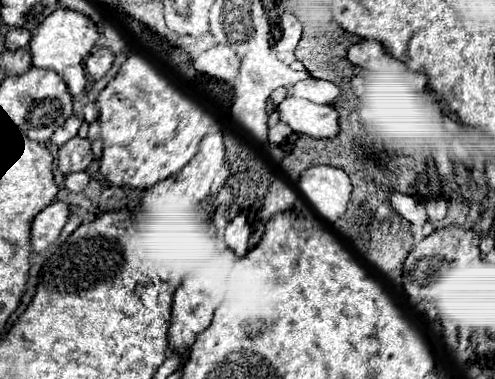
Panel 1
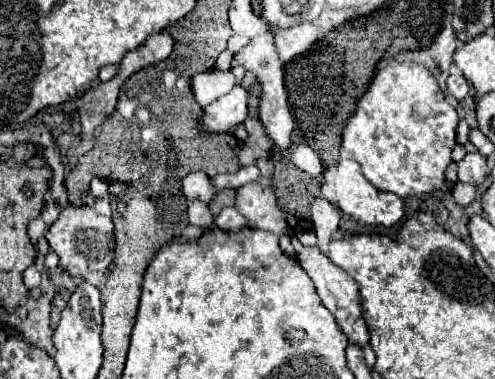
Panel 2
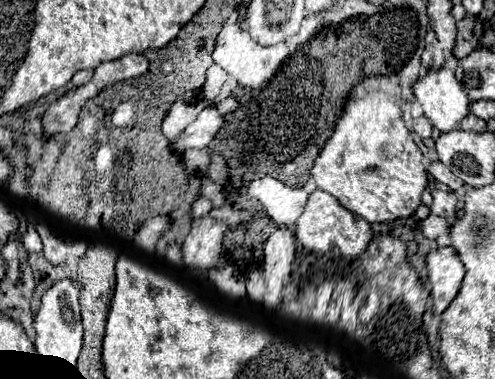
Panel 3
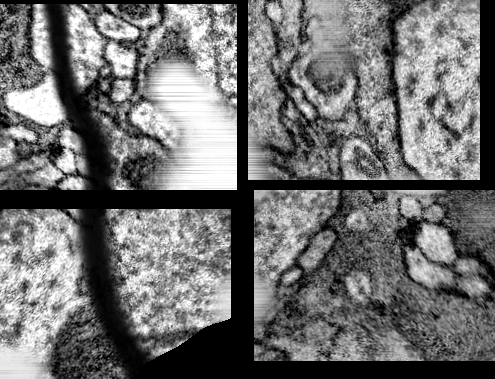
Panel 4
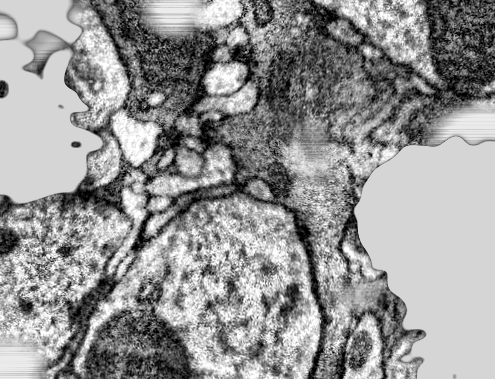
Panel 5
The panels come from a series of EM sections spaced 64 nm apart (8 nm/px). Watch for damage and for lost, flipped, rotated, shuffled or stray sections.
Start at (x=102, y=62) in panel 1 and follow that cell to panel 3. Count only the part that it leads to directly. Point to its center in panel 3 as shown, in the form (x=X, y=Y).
(x=423, y=127)

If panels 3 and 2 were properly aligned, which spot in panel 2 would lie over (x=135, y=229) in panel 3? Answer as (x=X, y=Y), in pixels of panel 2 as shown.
(x=190, y=187)

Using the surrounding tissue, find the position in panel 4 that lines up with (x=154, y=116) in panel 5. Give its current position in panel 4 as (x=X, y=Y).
(x=14, y=88)

